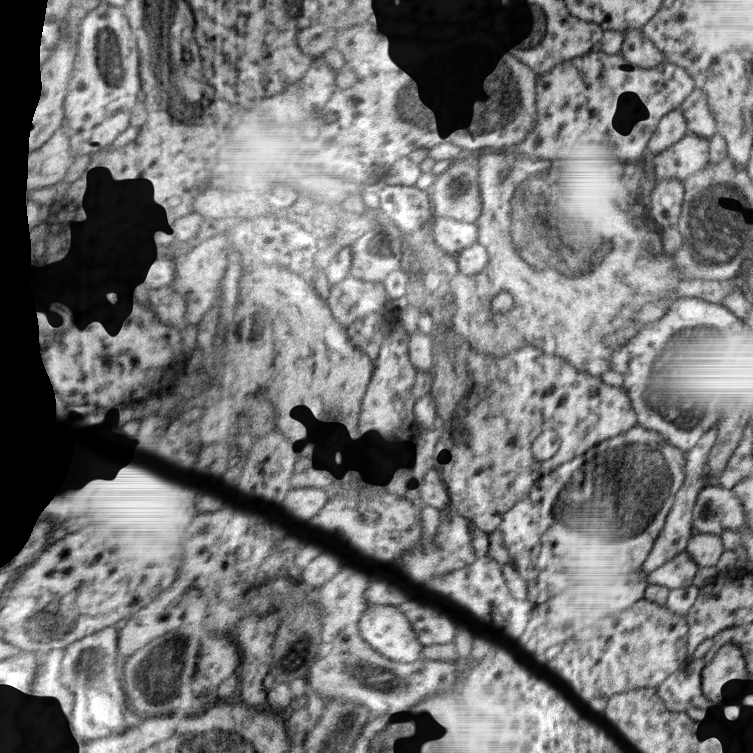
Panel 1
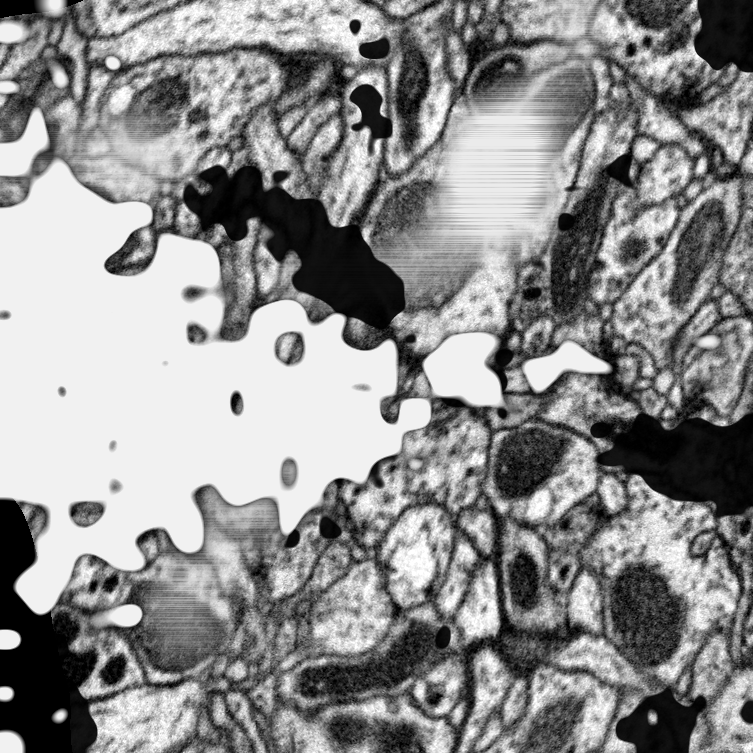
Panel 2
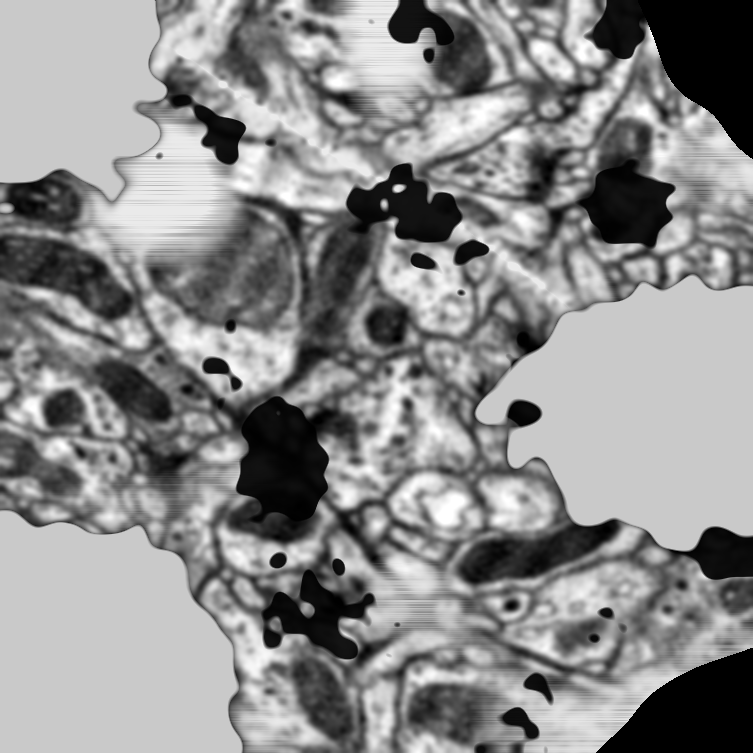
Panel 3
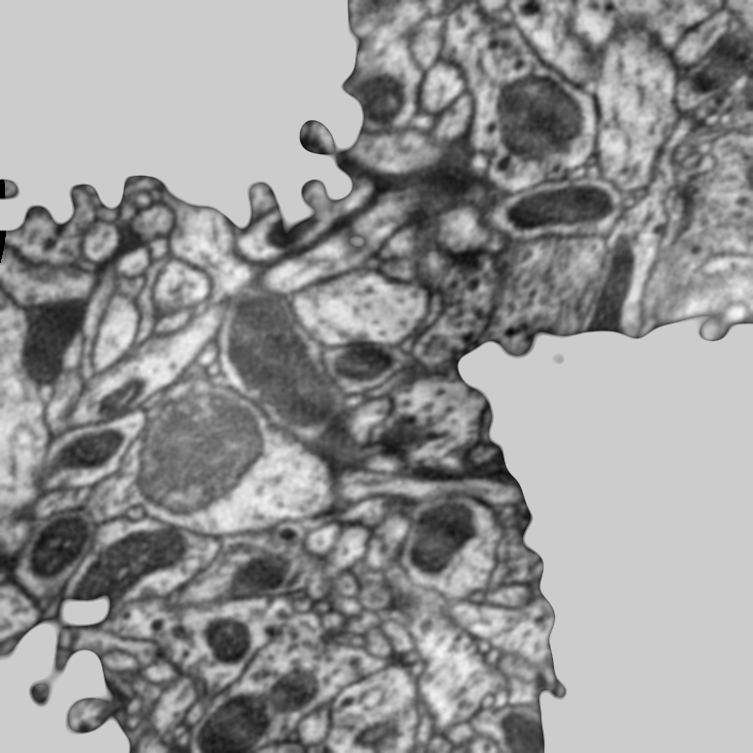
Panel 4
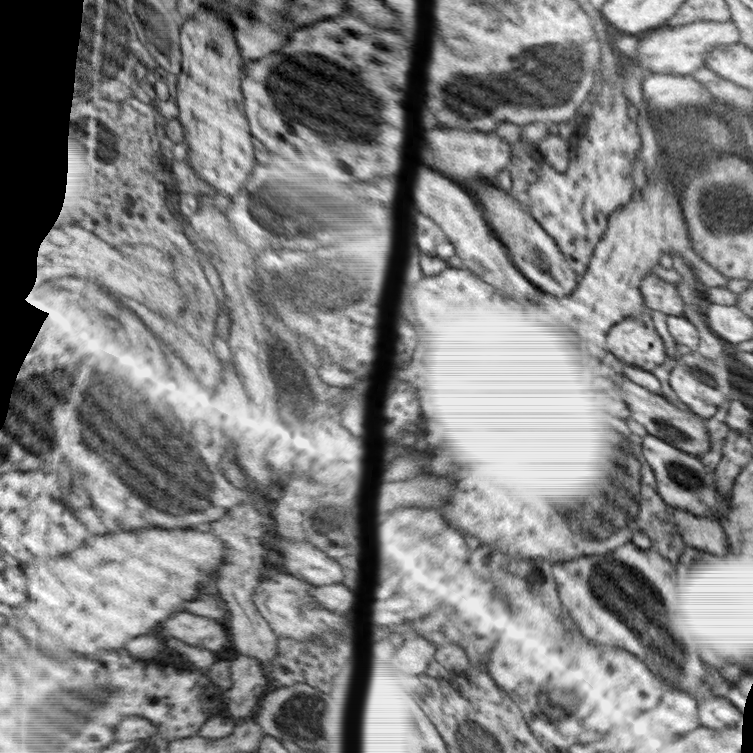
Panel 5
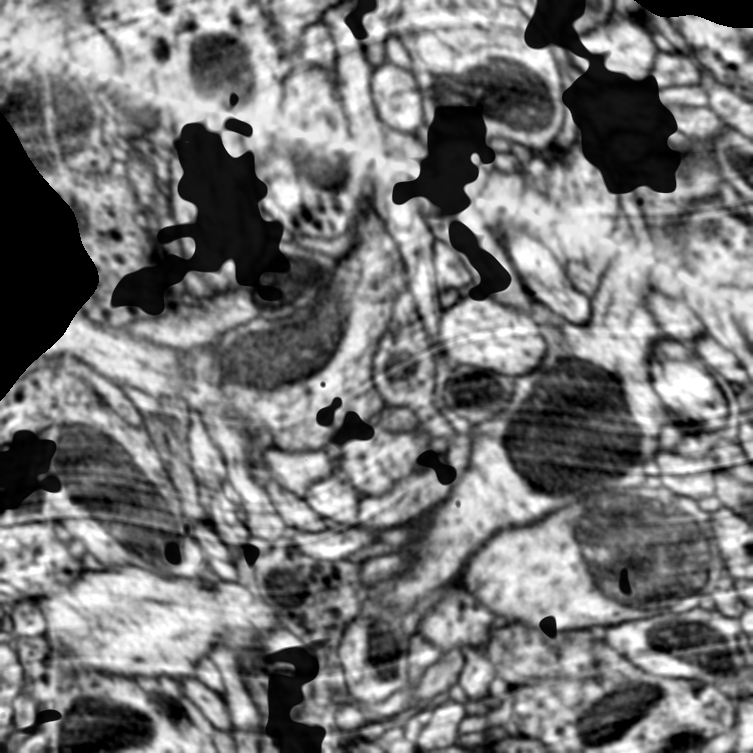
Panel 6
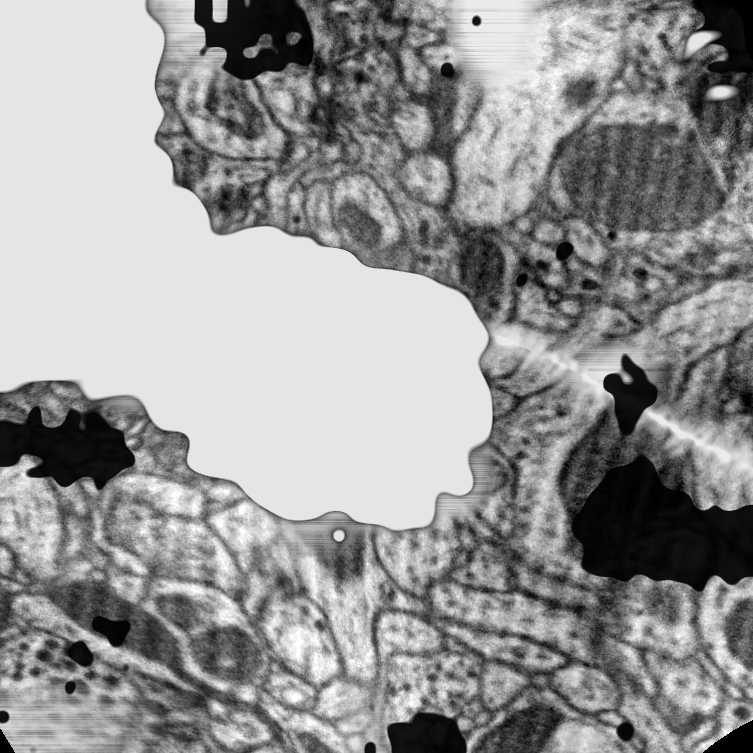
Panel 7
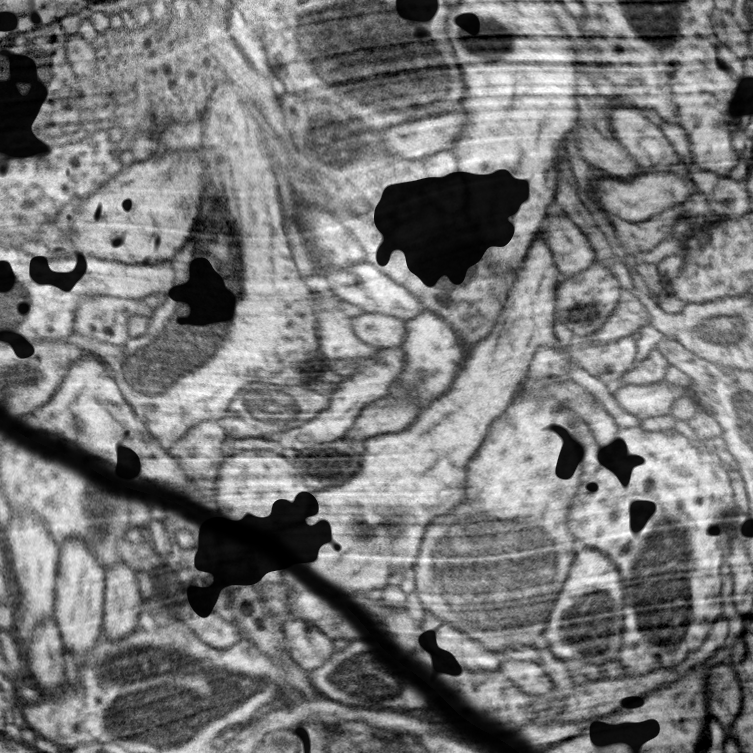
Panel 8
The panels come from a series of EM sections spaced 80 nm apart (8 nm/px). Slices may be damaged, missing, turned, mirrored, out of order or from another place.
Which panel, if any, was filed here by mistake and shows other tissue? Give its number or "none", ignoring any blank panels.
1

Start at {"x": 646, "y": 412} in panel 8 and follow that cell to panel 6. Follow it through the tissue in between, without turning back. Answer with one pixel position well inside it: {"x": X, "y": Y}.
{"x": 478, "y": 674}

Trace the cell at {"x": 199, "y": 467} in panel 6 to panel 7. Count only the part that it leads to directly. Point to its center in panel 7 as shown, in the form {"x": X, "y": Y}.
{"x": 536, "y": 371}

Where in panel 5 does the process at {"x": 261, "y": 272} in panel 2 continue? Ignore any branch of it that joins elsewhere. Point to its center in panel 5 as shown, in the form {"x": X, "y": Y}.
{"x": 636, "y": 343}

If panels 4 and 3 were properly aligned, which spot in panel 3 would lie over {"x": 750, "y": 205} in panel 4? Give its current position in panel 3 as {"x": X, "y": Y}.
{"x": 698, "y": 606}

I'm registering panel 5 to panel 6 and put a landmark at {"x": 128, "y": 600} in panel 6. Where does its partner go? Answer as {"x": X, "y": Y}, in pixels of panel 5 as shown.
{"x": 128, "y": 559}

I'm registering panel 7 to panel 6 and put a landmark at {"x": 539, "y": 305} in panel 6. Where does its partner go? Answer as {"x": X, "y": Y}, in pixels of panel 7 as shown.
{"x": 405, "y": 606}

